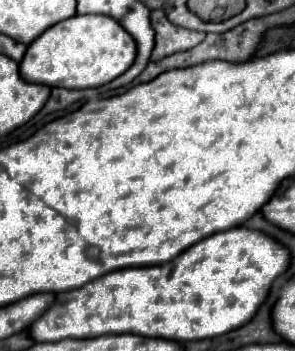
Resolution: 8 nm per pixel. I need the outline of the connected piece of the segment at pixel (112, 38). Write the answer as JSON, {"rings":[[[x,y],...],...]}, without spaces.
{"rings":[[[71,16],[45,30],[27,46],[19,72],[27,80],[41,80],[45,86],[61,88],[95,88],[121,76],[135,60],[137,44],[109,16]]]}

